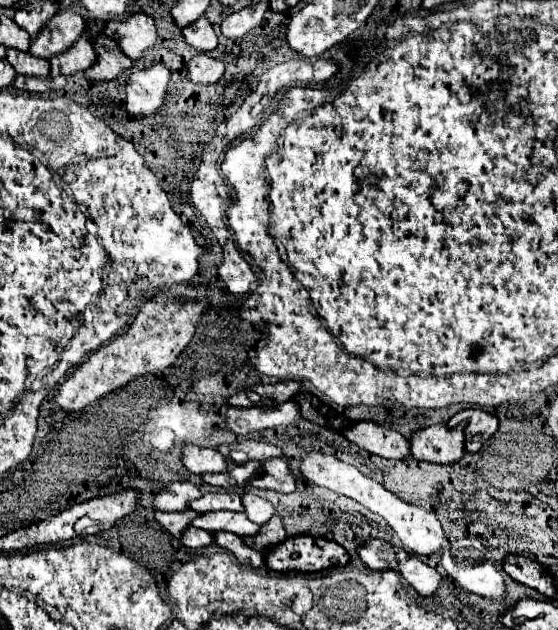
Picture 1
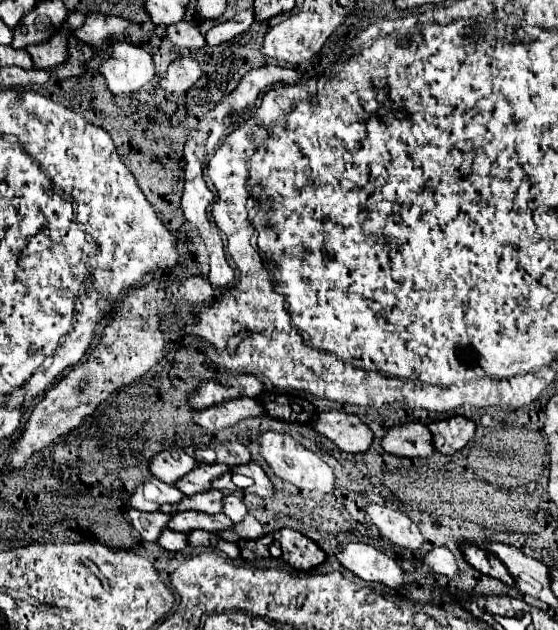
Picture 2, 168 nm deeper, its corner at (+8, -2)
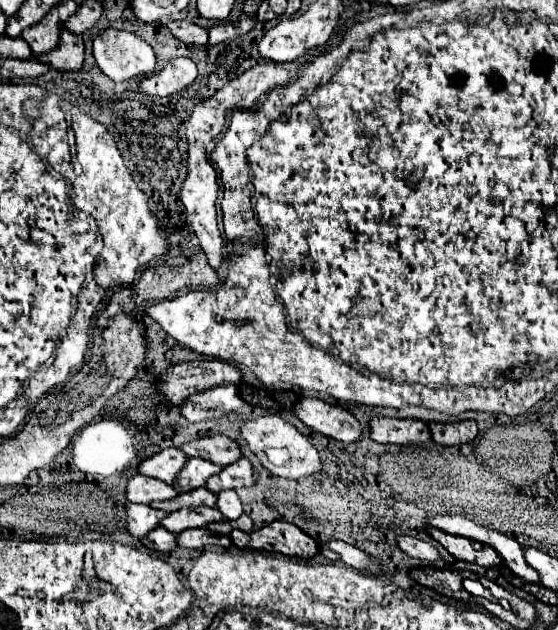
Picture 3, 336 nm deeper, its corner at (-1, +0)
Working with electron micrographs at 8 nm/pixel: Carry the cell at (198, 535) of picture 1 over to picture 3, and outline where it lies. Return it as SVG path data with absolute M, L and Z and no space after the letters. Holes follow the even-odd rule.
M154 528L154 532L150 532L150 536L144 536L140 542L146 548L158 550L158 552L168 552L168 550L176 548L176 536L172 532L168 532L166 528Z

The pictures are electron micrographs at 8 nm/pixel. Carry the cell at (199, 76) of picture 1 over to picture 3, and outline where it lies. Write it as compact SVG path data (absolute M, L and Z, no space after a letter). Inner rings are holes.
M174 58L162 70L142 78L138 86L148 96L170 96L192 84L196 76L196 64L190 58Z

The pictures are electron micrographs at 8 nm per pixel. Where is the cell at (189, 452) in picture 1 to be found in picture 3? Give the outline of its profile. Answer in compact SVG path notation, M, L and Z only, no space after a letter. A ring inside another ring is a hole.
M166 448L166 450L160 450L158 454L142 460L138 464L138 472L164 480L166 484L172 484L176 480L176 474L186 464L186 460L188 460L186 454L180 452L178 448Z

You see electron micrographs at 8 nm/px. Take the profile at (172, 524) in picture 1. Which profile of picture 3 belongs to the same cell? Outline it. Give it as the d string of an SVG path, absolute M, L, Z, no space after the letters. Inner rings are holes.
M126 502L126 532L130 536L142 538L150 530L154 530L164 516L166 516L166 512L154 510L154 508L146 506L146 504L130 504L130 502Z

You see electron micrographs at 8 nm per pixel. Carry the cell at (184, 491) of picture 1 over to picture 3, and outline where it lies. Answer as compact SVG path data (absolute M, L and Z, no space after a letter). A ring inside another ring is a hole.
M134 474L126 486L128 502L136 502L136 504L150 504L154 500L170 500L176 494L178 492L170 484L150 476L142 476L142 474Z

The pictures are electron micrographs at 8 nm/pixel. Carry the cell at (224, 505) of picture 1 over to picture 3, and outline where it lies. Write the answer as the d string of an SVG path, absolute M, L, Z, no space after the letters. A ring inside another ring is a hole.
M198 488L198 490L190 490L186 494L178 494L174 500L166 500L166 502L154 502L152 508L164 510L164 512L174 512L180 508L188 508L188 506L216 506L216 494L212 494L206 488Z

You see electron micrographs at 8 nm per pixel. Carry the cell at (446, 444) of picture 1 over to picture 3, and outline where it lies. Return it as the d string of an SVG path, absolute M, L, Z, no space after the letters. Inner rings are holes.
M372 418L370 438L382 444L412 444L428 442L430 430L426 422L414 418Z

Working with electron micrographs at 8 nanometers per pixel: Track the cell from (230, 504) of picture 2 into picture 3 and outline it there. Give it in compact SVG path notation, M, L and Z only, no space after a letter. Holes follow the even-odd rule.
M234 490L218 492L218 506L216 506L226 520L236 520L242 514L242 502Z

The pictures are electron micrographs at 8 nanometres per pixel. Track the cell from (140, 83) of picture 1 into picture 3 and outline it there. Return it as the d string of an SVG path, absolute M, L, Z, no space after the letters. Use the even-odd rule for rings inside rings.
M116 28L102 30L92 42L98 68L114 82L148 76L156 70L154 50L136 34Z

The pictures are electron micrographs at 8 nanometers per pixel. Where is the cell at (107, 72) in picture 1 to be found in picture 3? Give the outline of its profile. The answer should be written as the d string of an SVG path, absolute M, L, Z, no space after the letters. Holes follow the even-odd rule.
M62 28L58 46L46 54L38 54L36 60L50 64L56 70L80 70L84 60L82 36L66 32L66 28Z

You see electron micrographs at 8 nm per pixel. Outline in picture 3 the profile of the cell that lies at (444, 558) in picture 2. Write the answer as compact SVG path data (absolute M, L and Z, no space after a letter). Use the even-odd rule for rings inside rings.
M398 536L396 542L398 542L398 548L412 558L418 558L422 562L438 560L438 550L430 542L424 542L424 540L418 540L412 536Z

